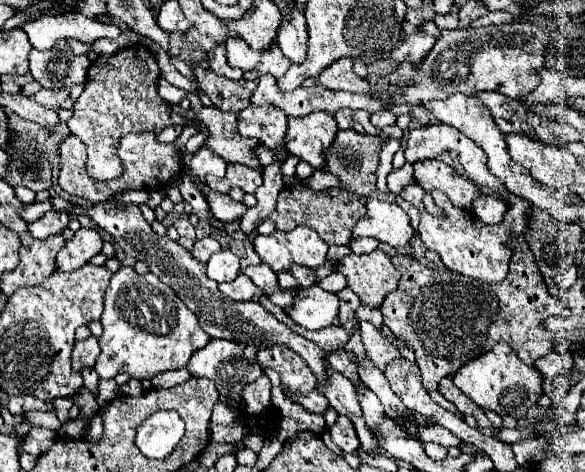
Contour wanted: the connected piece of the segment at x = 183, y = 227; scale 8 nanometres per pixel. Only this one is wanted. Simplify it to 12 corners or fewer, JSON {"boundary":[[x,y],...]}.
{"boundary":[[188,216],[174,220],[180,236],[196,238]]}

